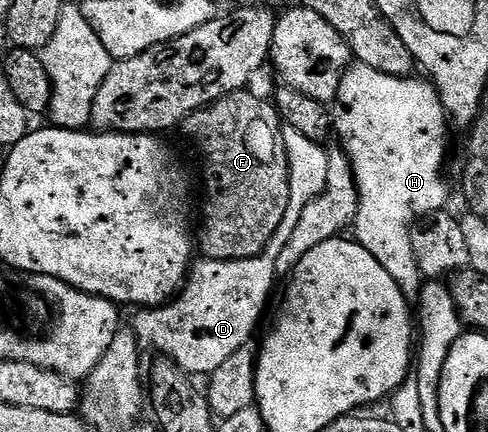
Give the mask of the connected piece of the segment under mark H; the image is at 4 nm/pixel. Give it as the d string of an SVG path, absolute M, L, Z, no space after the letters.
M356 63L340 78L338 93L330 107L335 134L340 134L339 146L352 163L360 204L354 224L355 242L360 243L390 273L394 285L410 301L419 300L422 276L418 261L414 261L412 229L418 219L439 211L448 199L448 183L444 180L444 158L448 155L450 120L444 111L440 95L427 78L405 77L378 73L365 63Z

